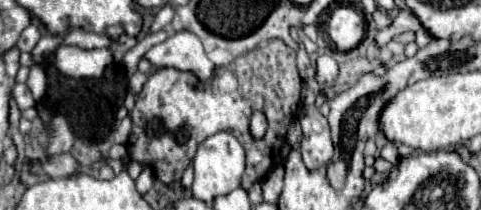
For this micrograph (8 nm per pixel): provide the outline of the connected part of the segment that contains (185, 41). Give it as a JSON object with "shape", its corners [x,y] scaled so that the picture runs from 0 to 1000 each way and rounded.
{"shape":[[[393,148],[364,157],[356,186],[314,224],[301,271],[318,319],[364,319],[376,338],[401,338],[414,376],[435,376],[447,310],[430,281],[410,167]]]}

